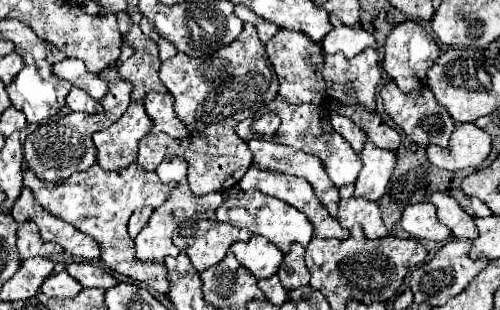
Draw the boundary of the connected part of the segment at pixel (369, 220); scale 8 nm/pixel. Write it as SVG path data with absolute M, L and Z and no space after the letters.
M346 198L340 200L338 208L338 222L342 228L352 228L354 224L360 224L366 238L384 238L388 234L386 226L382 224L382 216L376 202L362 200L362 198Z

